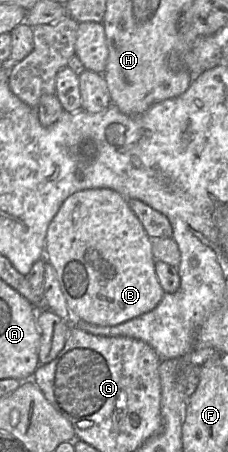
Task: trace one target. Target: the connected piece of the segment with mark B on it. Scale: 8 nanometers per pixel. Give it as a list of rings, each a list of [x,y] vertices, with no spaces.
[[[87,189],[70,195],[48,226],[45,261],[54,268],[75,320],[117,326],[155,309],[164,290],[155,273],[152,239],[118,192]]]

